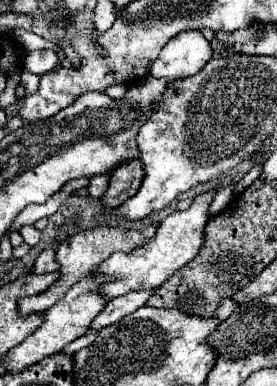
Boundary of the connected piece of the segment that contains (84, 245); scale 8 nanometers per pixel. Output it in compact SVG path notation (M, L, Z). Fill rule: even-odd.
M151 223L149 227L143 229L129 229L129 231L123 231L119 227L109 227L109 225L101 225L101 227L93 227L93 229L85 229L85 231L79 231L71 237L67 237L59 249L57 249L57 261L61 263L61 277L57 283L53 283L47 291L39 293L39 295L33 295L33 297L25 297L25 299L19 299L19 309L23 315L31 315L31 313L43 313L47 311L49 307L53 307L77 281L85 279L89 273L93 273L101 261L109 259L115 251L133 251L135 247L139 247L141 243L145 243L149 237L155 235L159 223Z

